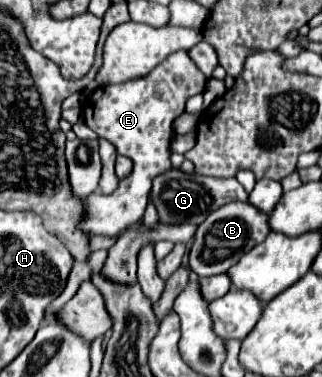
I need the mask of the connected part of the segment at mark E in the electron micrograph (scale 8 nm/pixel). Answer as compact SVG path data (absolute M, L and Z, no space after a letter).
M188 51L172 53L150 75L126 81L122 85L98 87L82 107L86 125L102 139L110 141L118 155L126 155L134 161L132 173L120 181L112 195L96 191L86 199L86 213L80 227L90 235L118 235L130 223L138 223L148 205L148 193L152 181L170 169L170 141L174 137L172 123L186 109L186 99L196 93L204 93L208 77L198 71Z

